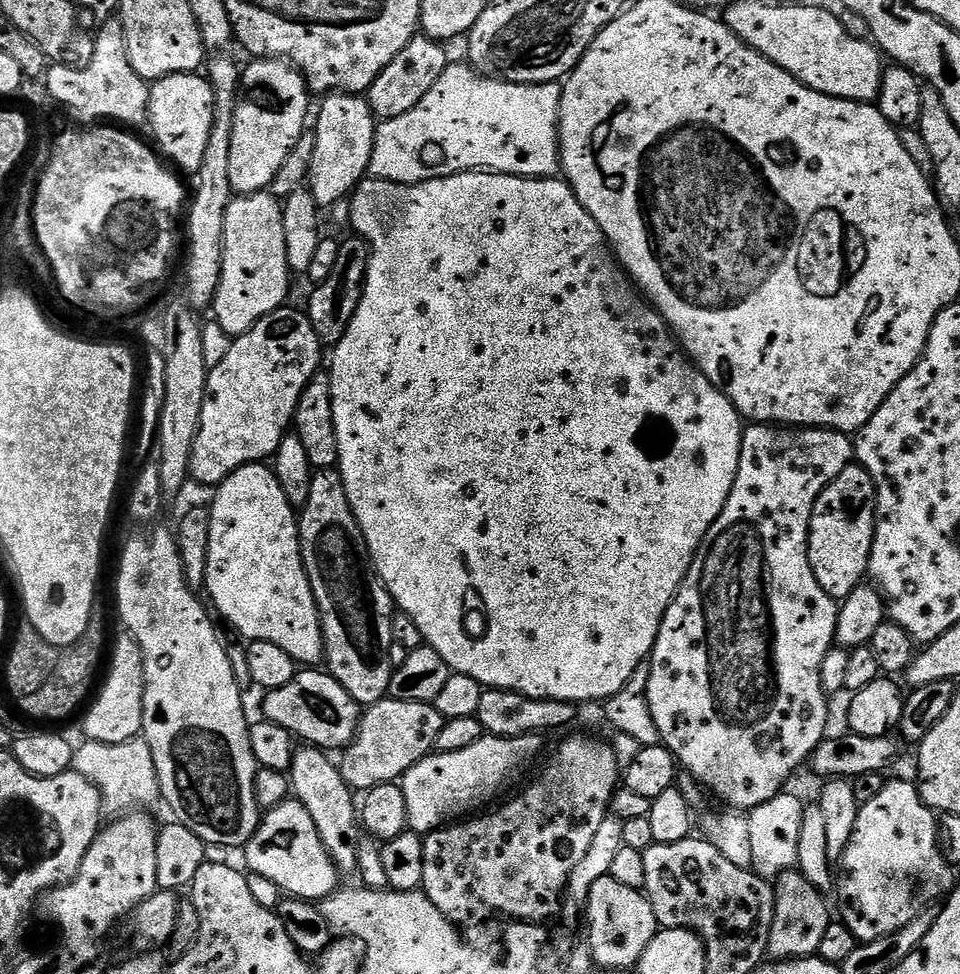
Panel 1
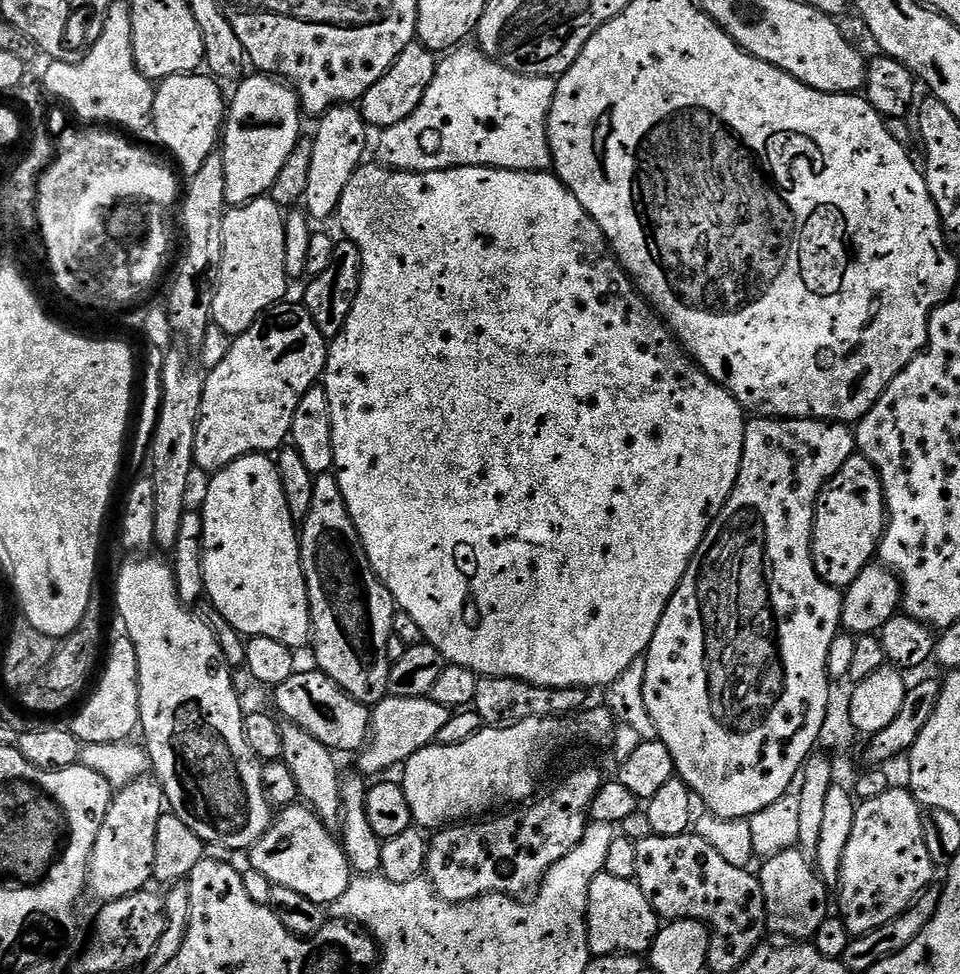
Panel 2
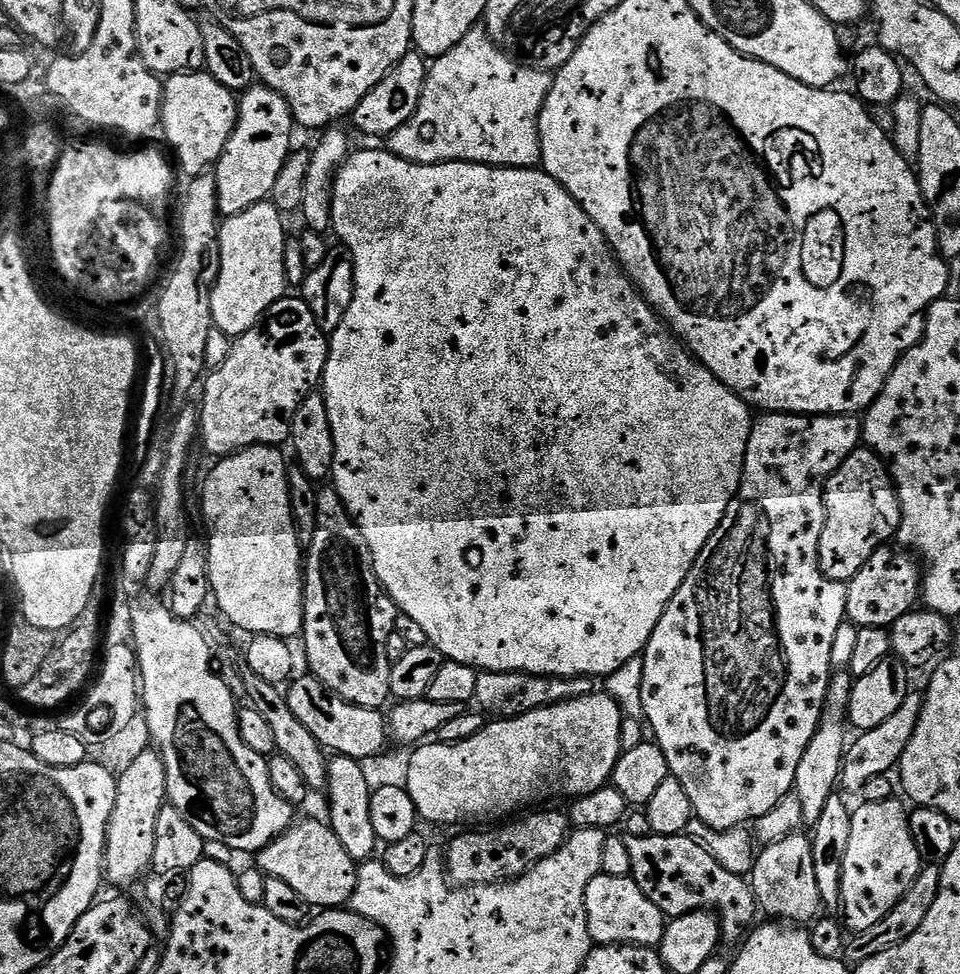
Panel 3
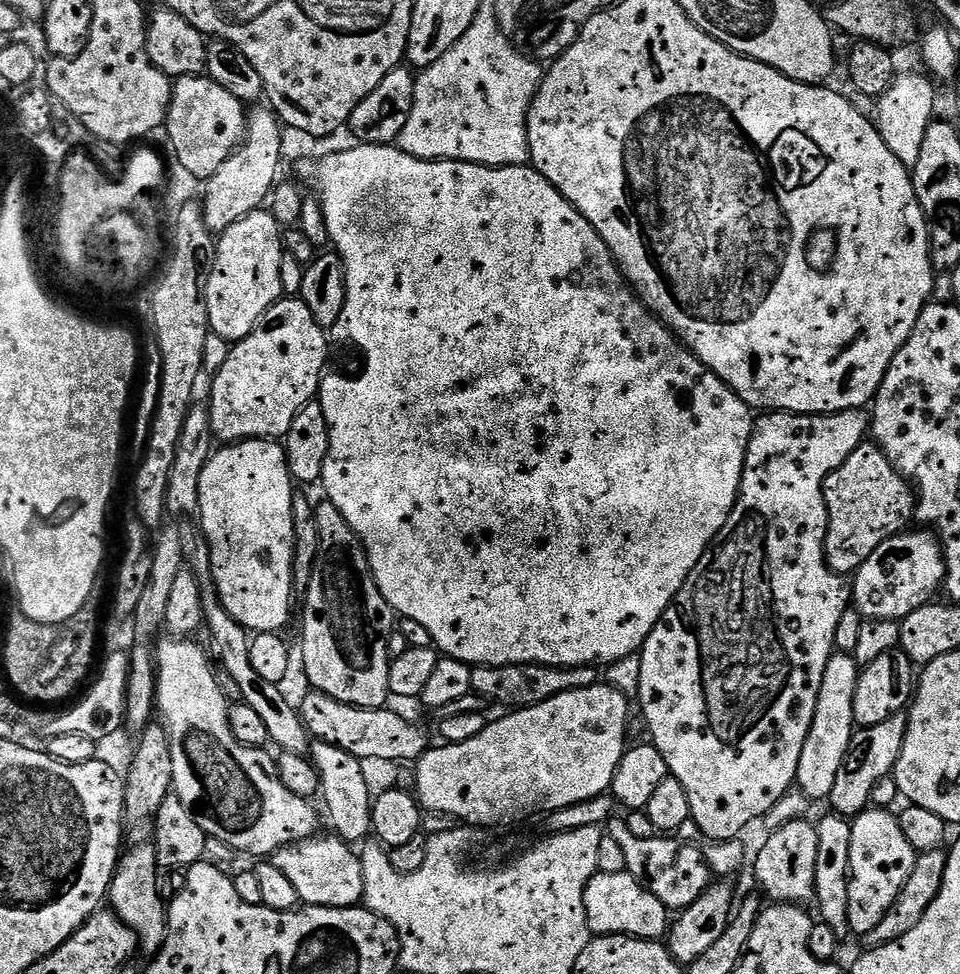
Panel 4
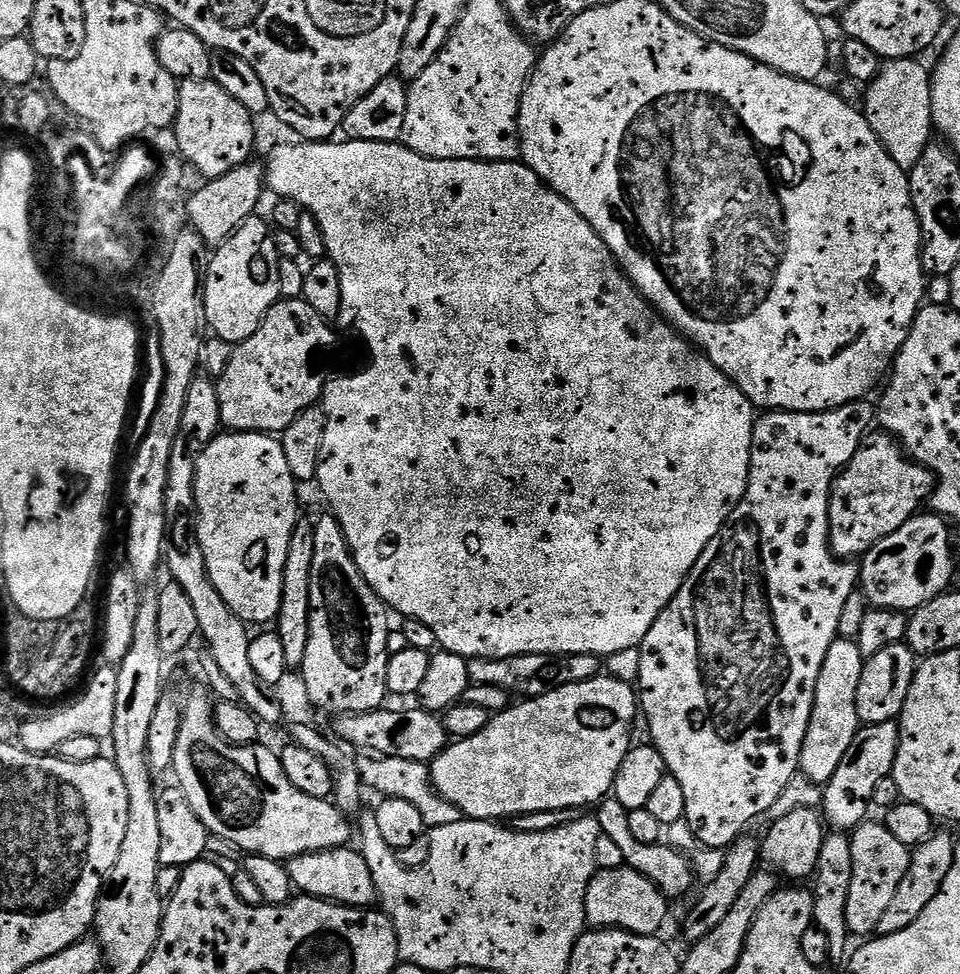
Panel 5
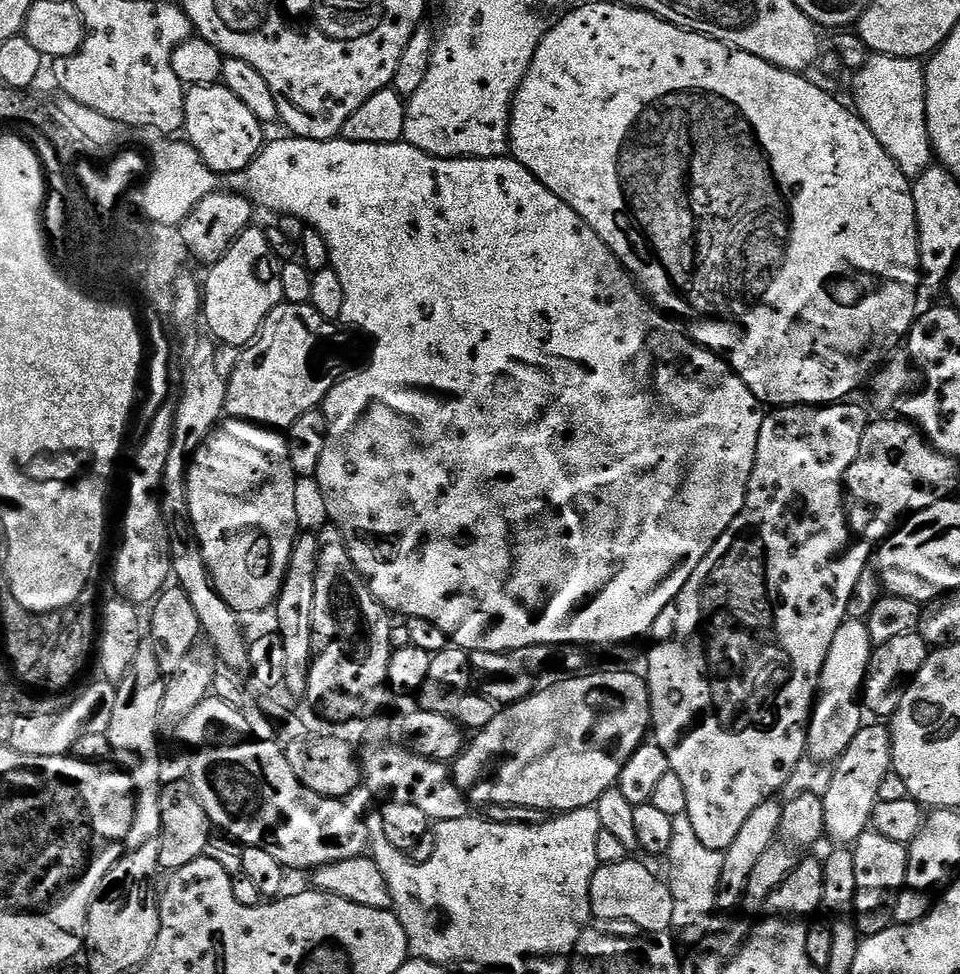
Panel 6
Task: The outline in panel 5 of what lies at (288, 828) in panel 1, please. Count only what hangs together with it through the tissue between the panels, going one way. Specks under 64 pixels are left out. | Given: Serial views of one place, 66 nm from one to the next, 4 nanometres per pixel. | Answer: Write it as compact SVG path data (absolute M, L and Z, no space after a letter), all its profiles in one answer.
M355 847L331 848L328 852L295 856L287 861L286 867L297 893L312 896L316 900L330 900L333 904L347 904L349 908L366 908L377 903L370 866L366 866L366 858Z

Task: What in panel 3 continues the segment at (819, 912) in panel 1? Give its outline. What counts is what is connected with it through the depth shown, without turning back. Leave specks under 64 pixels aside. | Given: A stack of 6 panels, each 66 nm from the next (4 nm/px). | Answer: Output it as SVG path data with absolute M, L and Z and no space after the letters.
M793 834L773 844L763 845L750 873L752 892L756 896L759 911L763 915L765 912L766 915L772 916L768 918L787 922L792 926L811 925L822 912L818 874L814 874L812 842L807 835L800 835Z

